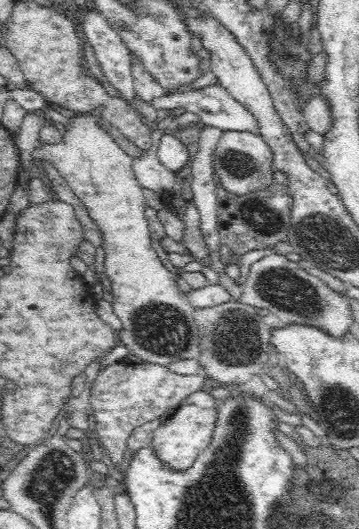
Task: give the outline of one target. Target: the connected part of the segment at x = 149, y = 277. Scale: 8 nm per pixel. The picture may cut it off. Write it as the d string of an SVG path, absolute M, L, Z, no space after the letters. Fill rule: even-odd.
M79 112L78 115L73 115L69 119L69 123L65 126L64 138L61 143L49 144L39 141L38 145L32 149L31 155L36 160L47 161L51 165L56 167L59 175L69 184L72 192L85 204L89 215L95 220L95 223L103 231L103 251L105 251L105 272L108 279L112 282L112 292L114 294L114 312L118 315L119 321L122 321L122 328L117 331L117 338L120 343L124 344L131 354L139 356L142 362L167 366L173 361L179 361L179 359L199 359L200 355L200 339L199 339L199 328L196 327L193 318L193 307L187 300L187 295L183 293L178 285L176 276L165 268L161 263L155 249L153 249L151 242L151 232L149 231L147 220L145 220L145 197L143 196L142 189L137 181L137 178L131 171L131 156L126 151L117 145L117 142L112 136L99 124L98 116L91 112Z

